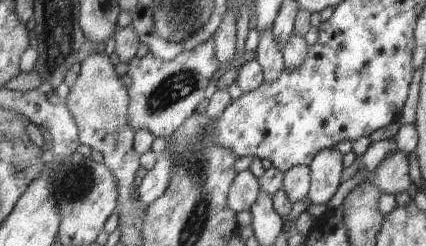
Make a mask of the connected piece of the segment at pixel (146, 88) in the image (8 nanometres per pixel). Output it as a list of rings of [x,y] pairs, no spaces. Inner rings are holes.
[[[213,39],[195,49],[181,52],[173,61],[155,57],[150,51],[144,57],[134,57],[128,63],[132,85],[128,88],[129,107],[127,121],[135,131],[148,129],[155,137],[167,139],[192,114],[204,98],[204,90],[214,72],[222,66],[215,57]]]

